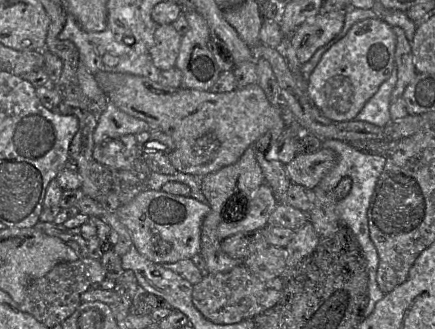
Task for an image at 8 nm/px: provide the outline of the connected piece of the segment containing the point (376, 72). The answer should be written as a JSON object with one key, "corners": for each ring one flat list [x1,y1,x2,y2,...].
{"corners":[[368,18,355,23,347,34,321,57,306,82,310,101,326,118,345,122,354,120,395,66,396,36,381,18]]}

